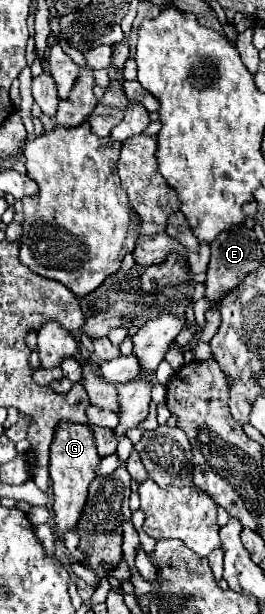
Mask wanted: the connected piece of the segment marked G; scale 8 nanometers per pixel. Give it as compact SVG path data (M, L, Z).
M63 421L55 427L53 443L51 443L51 459L49 459L49 475L53 481L53 513L57 523L57 535L63 539L67 529L75 529L81 509L87 501L87 487L95 479L95 469L99 465L99 455L95 451L95 437L93 429L81 423L67 423Z

